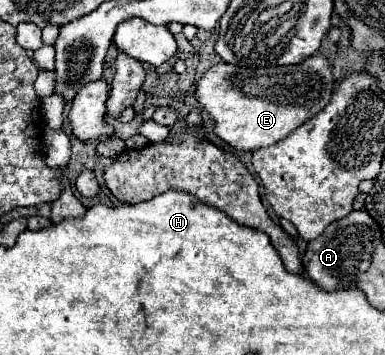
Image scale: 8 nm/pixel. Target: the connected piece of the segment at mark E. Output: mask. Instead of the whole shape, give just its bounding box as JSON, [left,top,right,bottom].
[195,55,335,151]

